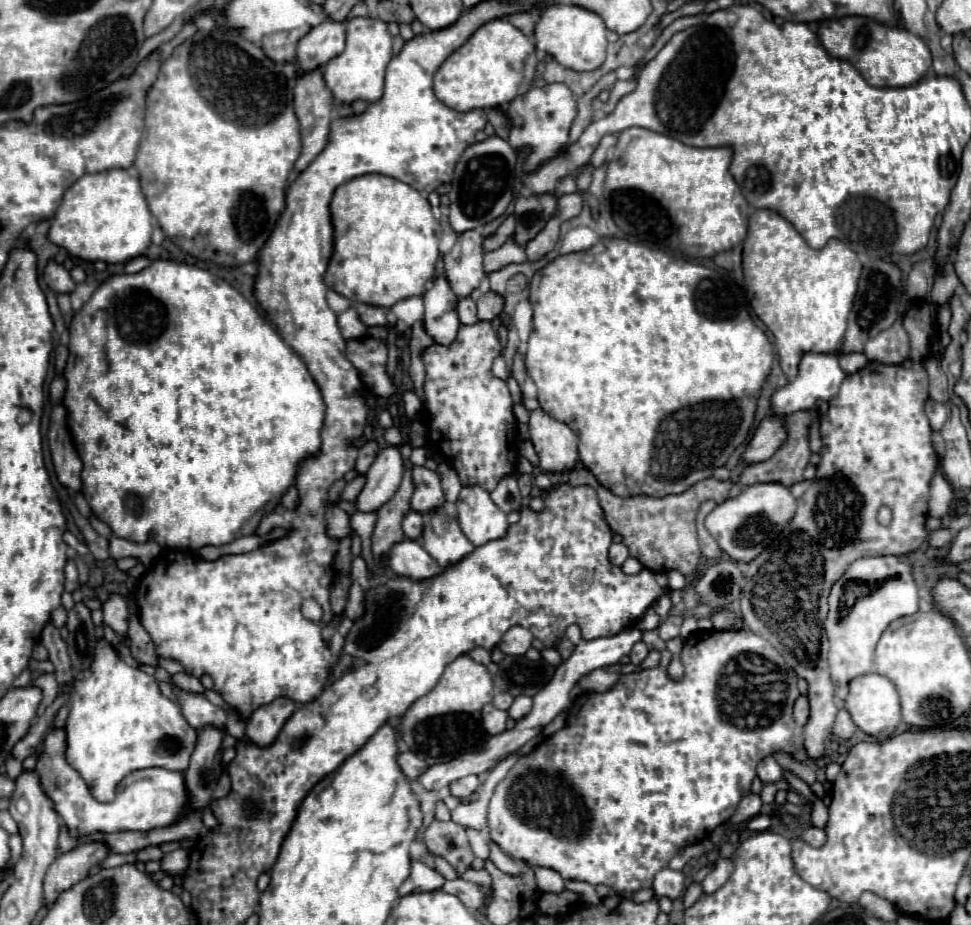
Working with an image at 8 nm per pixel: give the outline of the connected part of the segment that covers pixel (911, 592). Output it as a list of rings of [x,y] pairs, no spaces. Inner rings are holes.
[[[882,555],[882,557],[860,557],[856,559],[848,571],[834,583],[830,597],[830,613],[824,623],[824,629],[828,631],[830,639],[830,675],[836,685],[848,683],[858,675],[866,675],[872,671],[874,663],[874,647],[886,627],[904,617],[914,615],[918,611],[918,587],[914,581],[912,563],[906,557],[900,555]],[[844,581],[856,581],[866,583],[870,587],[870,593],[866,597],[842,597]]]

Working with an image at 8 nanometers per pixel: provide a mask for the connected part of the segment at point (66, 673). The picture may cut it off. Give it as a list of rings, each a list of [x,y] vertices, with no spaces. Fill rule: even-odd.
[[[46,625],[42,631],[40,643],[48,649],[48,659],[56,667],[54,675],[56,675],[58,683],[72,683],[74,675],[72,675],[72,667],[70,667],[70,655],[68,655],[68,647],[66,647],[60,631],[54,625]]]

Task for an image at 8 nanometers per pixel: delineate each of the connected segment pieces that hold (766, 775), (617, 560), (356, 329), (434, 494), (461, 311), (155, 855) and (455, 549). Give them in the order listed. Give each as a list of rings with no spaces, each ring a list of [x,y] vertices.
[[[766,757],[758,765],[758,777],[762,779],[762,783],[778,783],[782,775],[784,775],[784,767],[774,757]]]
[[[614,543],[614,545],[610,547],[610,553],[608,553],[608,555],[610,555],[610,561],[612,561],[614,565],[618,565],[618,567],[630,557],[628,547],[626,547],[624,543]]]
[[[354,307],[346,309],[340,317],[338,317],[338,327],[345,340],[356,339],[362,337],[366,333],[366,327],[362,325],[358,313]]]
[[[414,465],[414,495],[410,499],[410,505],[414,511],[428,513],[434,507],[444,505],[444,493],[440,487],[440,479],[434,471]]]
[[[462,297],[458,301],[458,315],[460,315],[460,323],[464,325],[472,325],[478,321],[476,317],[476,301],[472,297]]]
[[[144,847],[142,851],[138,851],[138,859],[140,861],[160,861],[162,859],[162,851],[160,851],[160,847]]]
[[[434,509],[428,515],[428,523],[424,525],[420,543],[430,553],[430,557],[440,563],[440,567],[448,567],[450,563],[456,563],[458,559],[474,551],[474,545],[462,533],[458,521],[450,521],[450,527],[444,527],[442,517],[442,509]]]

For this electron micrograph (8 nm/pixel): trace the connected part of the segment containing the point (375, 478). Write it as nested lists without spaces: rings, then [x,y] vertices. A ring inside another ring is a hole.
[[[386,447],[376,461],[372,463],[372,467],[366,473],[366,483],[358,495],[358,499],[354,501],[354,505],[358,507],[360,513],[374,513],[378,511],[398,489],[400,481],[402,481],[402,473],[400,467],[404,469],[402,463],[402,455],[396,447]]]

